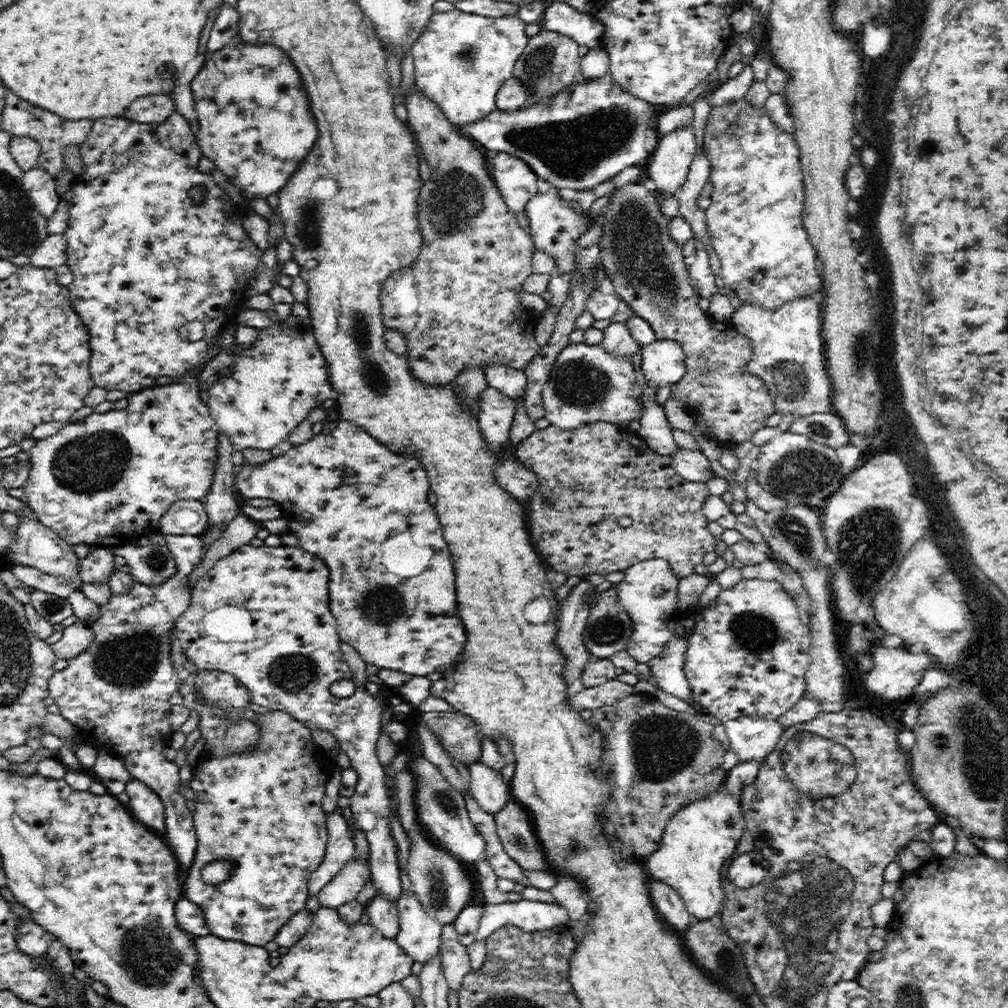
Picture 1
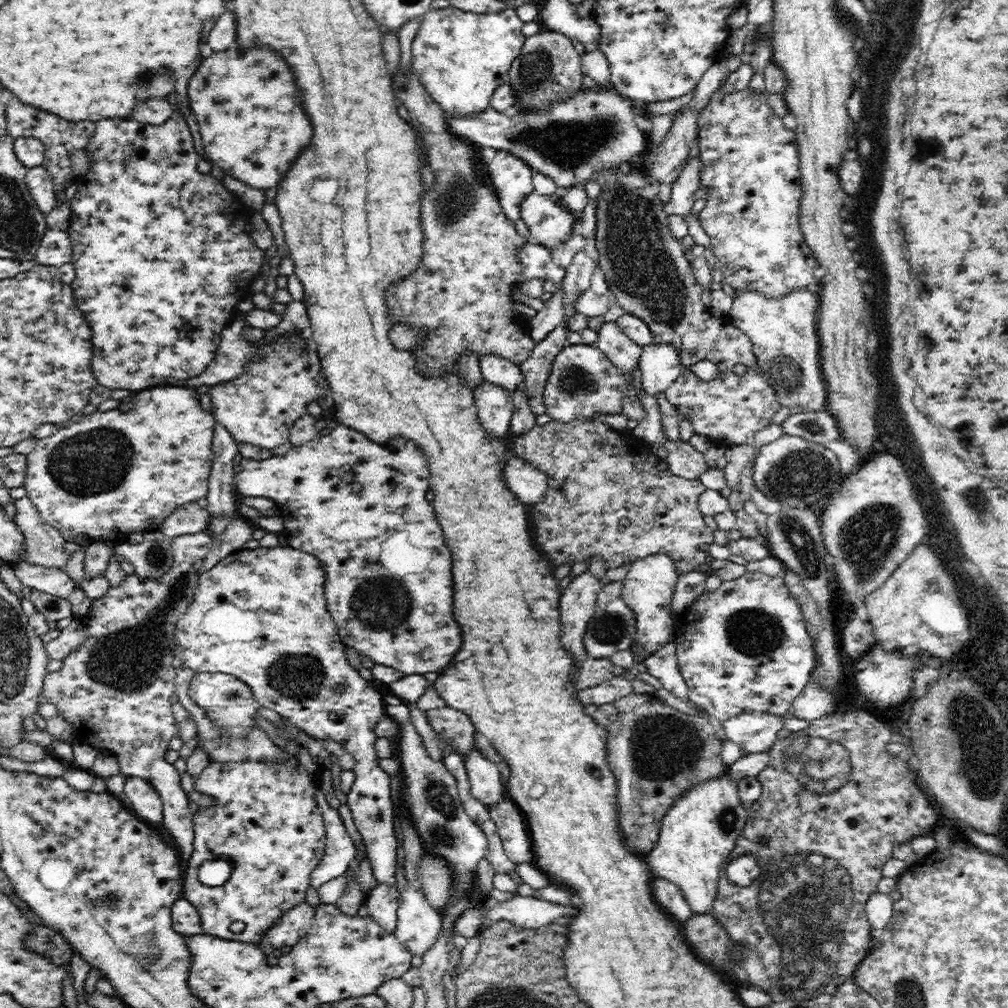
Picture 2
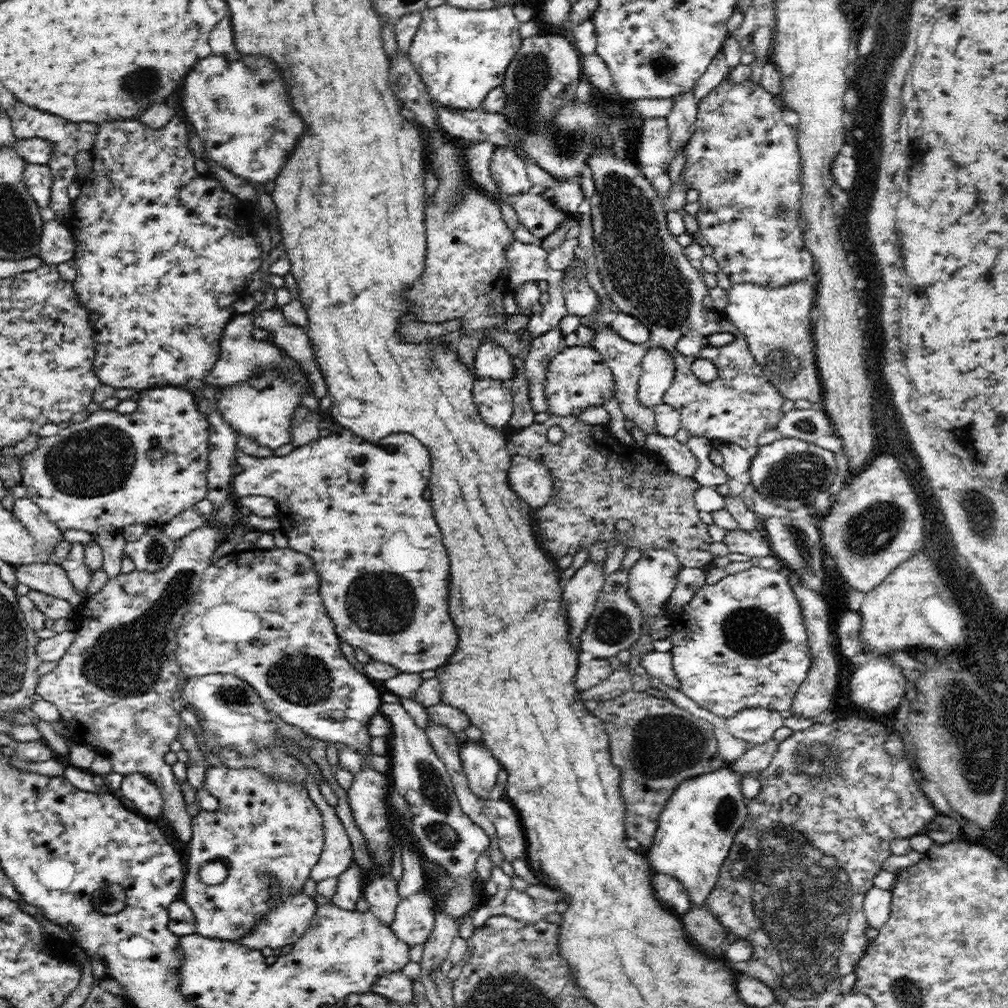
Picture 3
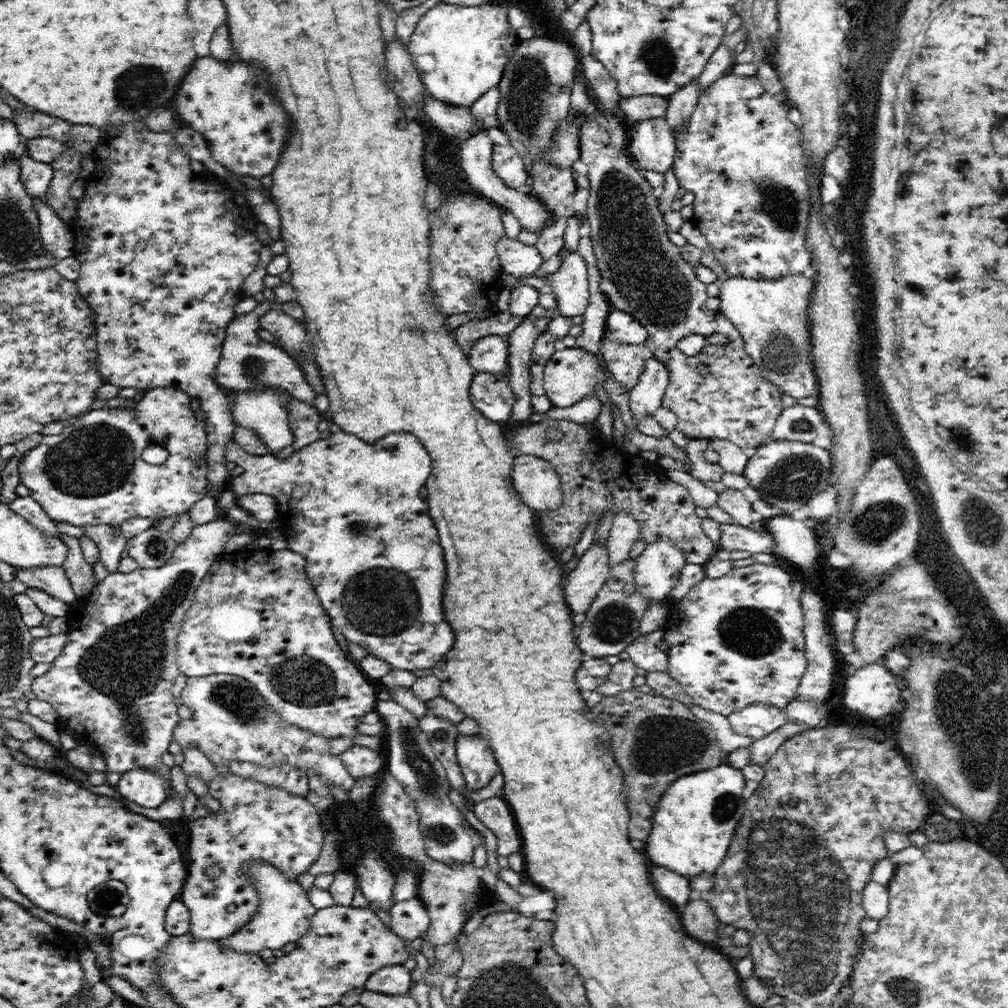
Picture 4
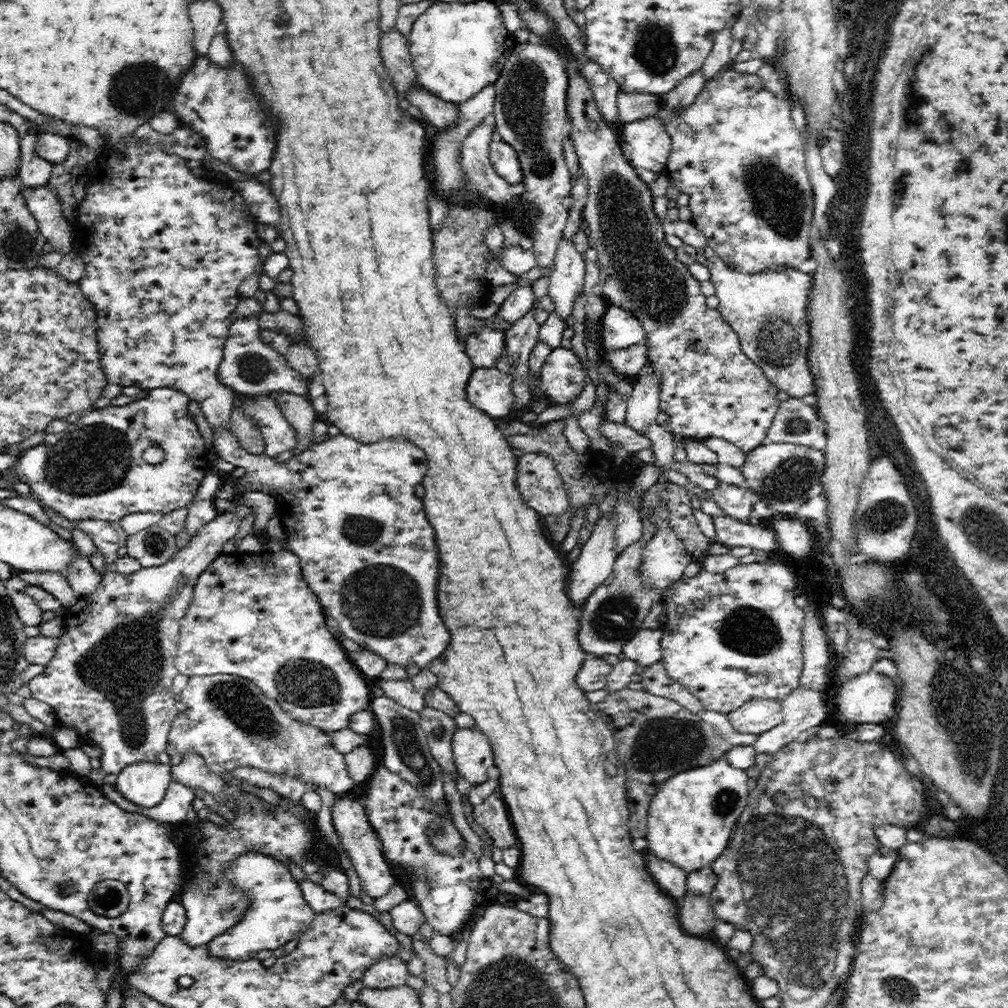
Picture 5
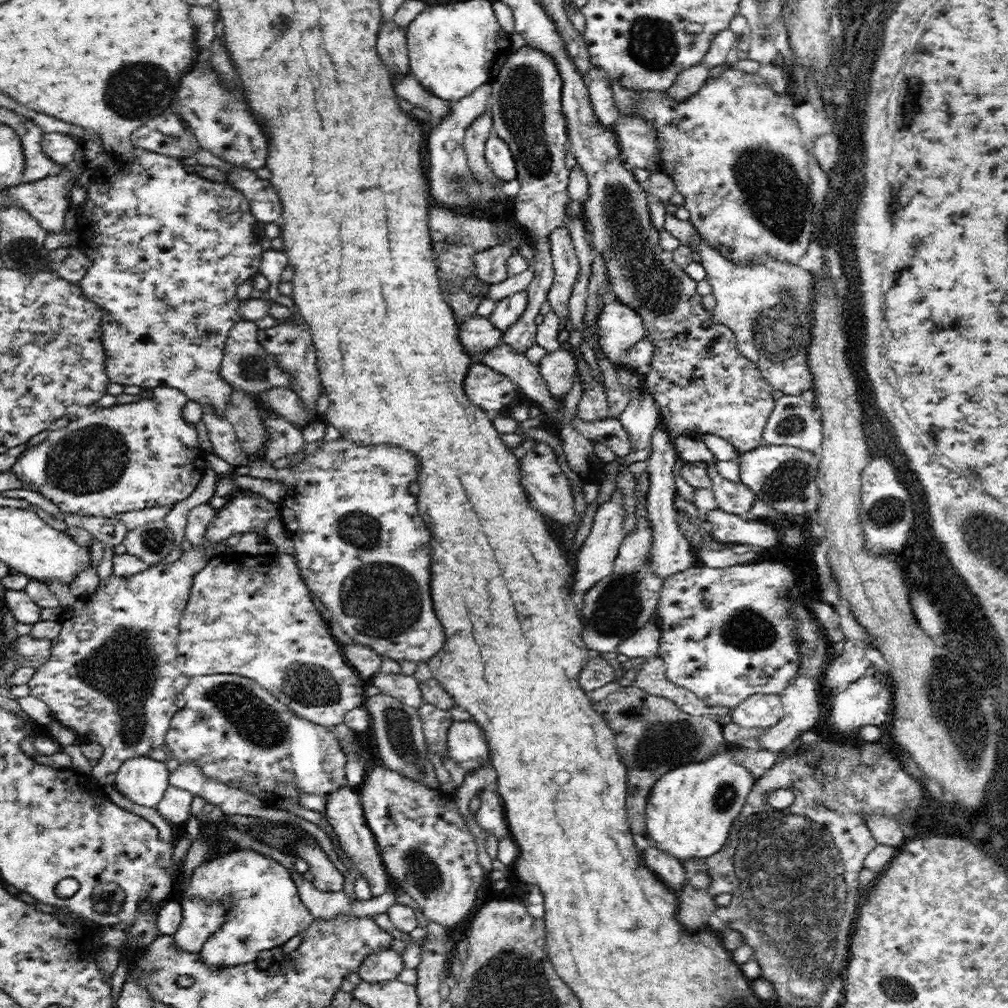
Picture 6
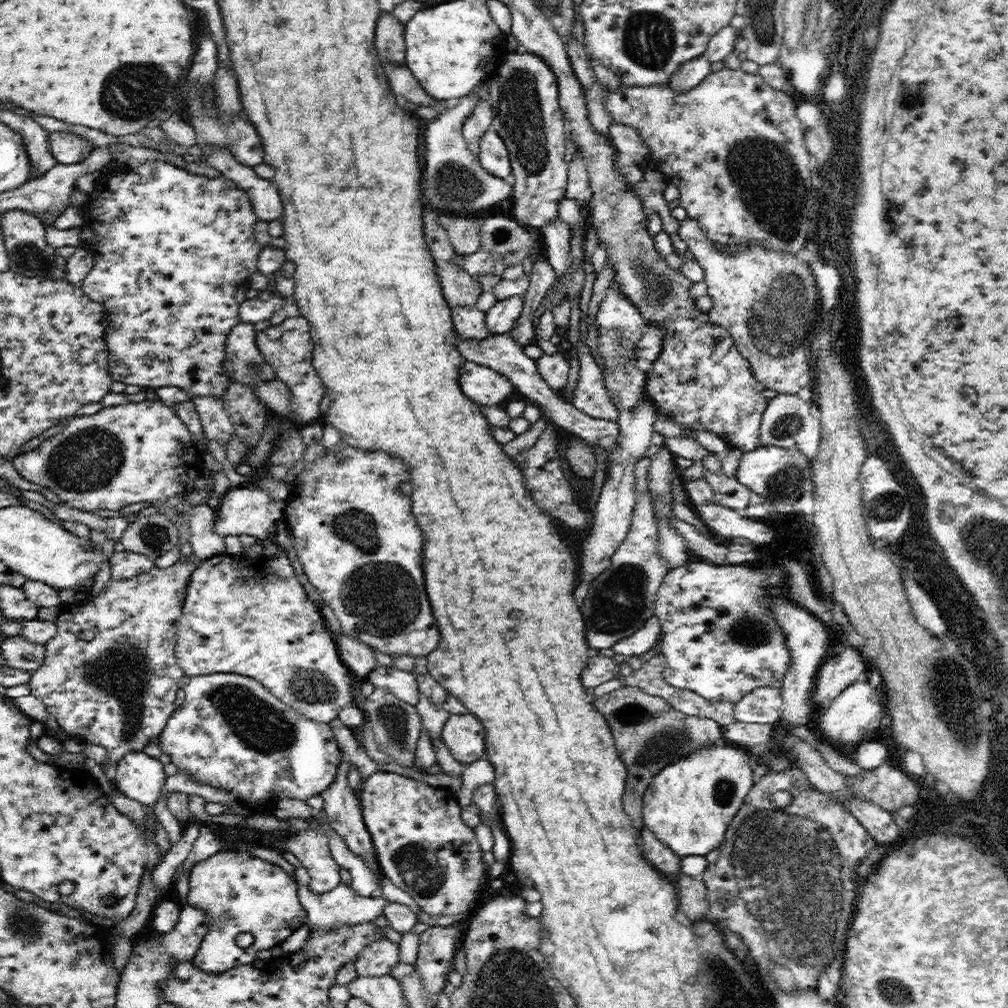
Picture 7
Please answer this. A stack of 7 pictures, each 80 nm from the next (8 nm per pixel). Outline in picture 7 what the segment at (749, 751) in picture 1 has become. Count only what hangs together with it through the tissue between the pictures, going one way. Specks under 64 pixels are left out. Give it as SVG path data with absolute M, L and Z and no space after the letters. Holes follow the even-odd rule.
M762 687L747 694L734 705L736 721L746 724L771 724L774 726L782 716L783 700L779 690Z

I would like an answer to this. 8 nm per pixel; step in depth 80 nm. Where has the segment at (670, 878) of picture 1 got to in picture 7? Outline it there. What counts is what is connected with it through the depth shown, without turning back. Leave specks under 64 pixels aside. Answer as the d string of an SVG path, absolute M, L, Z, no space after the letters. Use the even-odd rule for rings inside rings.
M724 738L714 746L667 766L645 792L645 827L680 858L706 856L724 842L726 831L754 786L752 769L742 760L743 750Z

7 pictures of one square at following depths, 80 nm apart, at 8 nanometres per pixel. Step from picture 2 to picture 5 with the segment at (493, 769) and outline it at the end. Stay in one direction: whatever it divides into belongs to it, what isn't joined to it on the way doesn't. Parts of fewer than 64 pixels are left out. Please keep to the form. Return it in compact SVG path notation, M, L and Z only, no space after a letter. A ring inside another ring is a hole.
M458 729L453 738L453 755L461 777L471 786L484 784L495 766L492 745L480 729Z

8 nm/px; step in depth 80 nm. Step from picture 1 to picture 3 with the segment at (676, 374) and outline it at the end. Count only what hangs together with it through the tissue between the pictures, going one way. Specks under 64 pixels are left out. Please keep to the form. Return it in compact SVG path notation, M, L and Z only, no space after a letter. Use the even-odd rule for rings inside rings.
M647 345L640 368L641 374L638 379L640 401L648 408L654 408L663 400L666 390L673 383L677 360L673 352L667 348Z

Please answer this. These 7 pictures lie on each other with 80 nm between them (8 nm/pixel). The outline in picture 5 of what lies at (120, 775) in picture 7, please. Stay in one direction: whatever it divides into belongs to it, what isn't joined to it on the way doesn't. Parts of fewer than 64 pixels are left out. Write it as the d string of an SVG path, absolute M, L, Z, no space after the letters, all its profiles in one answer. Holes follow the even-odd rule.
M141 762L122 770L114 786L129 801L153 807L164 798L170 776L169 764Z

